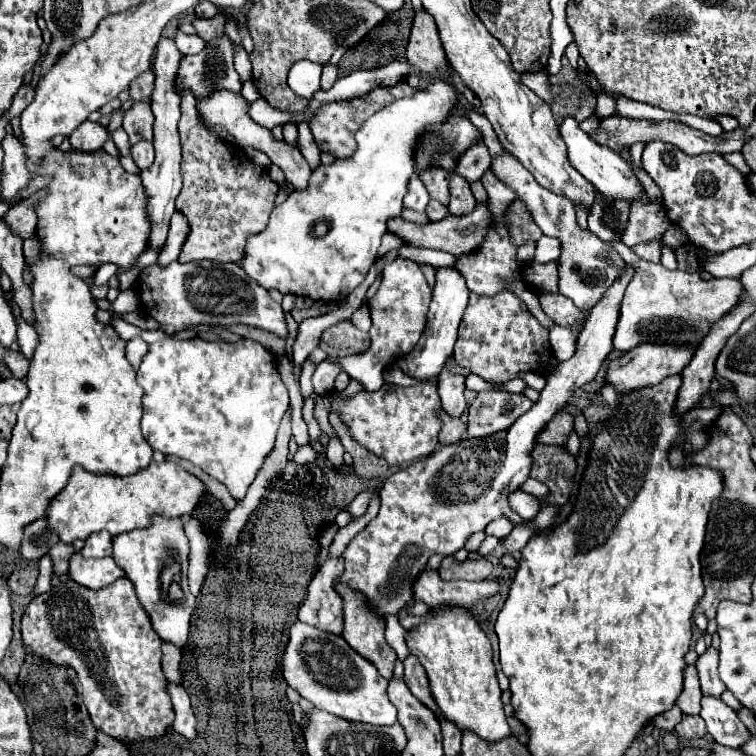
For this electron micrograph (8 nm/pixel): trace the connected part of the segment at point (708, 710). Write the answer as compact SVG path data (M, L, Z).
M702 696L702 712L700 716L706 722L708 734L722 746L740 748L744 740L748 740L750 732L738 714L728 708L720 698Z

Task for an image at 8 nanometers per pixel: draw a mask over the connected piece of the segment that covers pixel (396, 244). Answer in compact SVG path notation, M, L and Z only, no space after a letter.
M386 232L386 234L382 236L382 244L380 244L380 248L378 248L378 254L384 256L388 250L392 250L392 248L400 248L400 246L404 246L404 240L402 240L400 236L392 234L392 232Z

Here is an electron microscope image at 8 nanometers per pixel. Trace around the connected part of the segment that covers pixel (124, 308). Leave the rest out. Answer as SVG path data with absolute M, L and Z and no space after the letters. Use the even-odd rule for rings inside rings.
M122 290L118 294L118 298L112 302L112 310L118 316L128 314L128 312L136 312L138 310L138 296L136 296L136 292L134 290Z

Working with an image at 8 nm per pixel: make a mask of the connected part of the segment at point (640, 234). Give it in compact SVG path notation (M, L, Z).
M644 192L644 196L636 200L636 204L631 204L628 226L622 241L631 248L640 242L662 238L668 226L670 220L664 212L664 206L660 202L650 202Z

